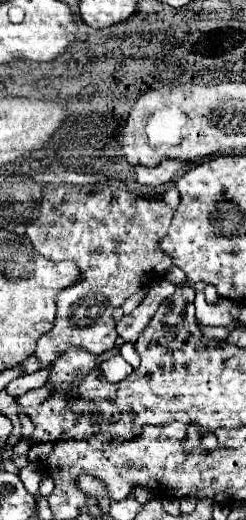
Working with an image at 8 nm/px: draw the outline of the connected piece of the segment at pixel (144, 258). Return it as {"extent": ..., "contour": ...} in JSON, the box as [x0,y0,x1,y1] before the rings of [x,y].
{"extent":[21,187,173,373],"contour":[[[63,187],[51,191],[41,203],[41,215],[27,227],[27,237],[45,258],[59,262],[73,261],[83,271],[77,285],[57,295],[57,317],[49,333],[37,341],[37,351],[21,365],[25,373],[49,367],[67,347],[77,347],[93,355],[113,349],[117,339],[113,309],[131,297],[145,277],[145,285],[165,277],[173,259],[161,251],[159,241],[167,235],[173,209],[157,199],[135,197],[127,191],[103,187],[101,191],[81,191]]]}

